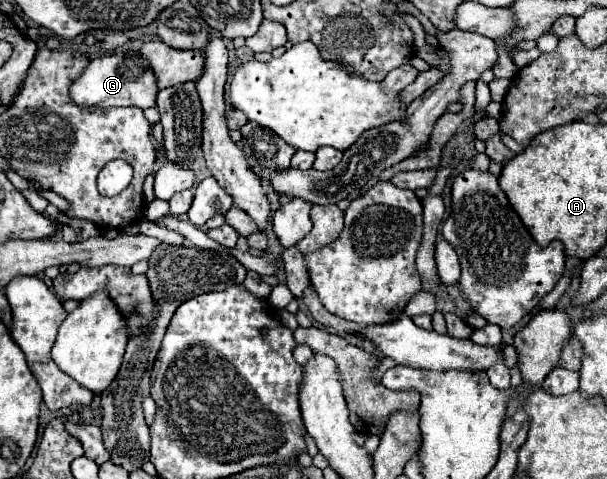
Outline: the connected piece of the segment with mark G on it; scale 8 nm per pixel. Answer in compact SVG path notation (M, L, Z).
M134 50L128 52L110 52L100 58L90 60L82 76L70 84L68 94L76 106L82 108L112 108L112 106L136 106L136 108L150 108L156 102L156 76L148 62L140 58Z

